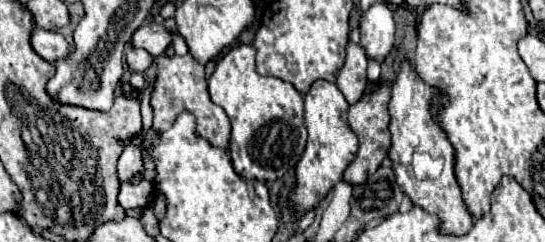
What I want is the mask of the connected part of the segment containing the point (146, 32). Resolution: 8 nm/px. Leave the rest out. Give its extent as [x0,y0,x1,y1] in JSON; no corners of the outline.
[131,23,189,57]

